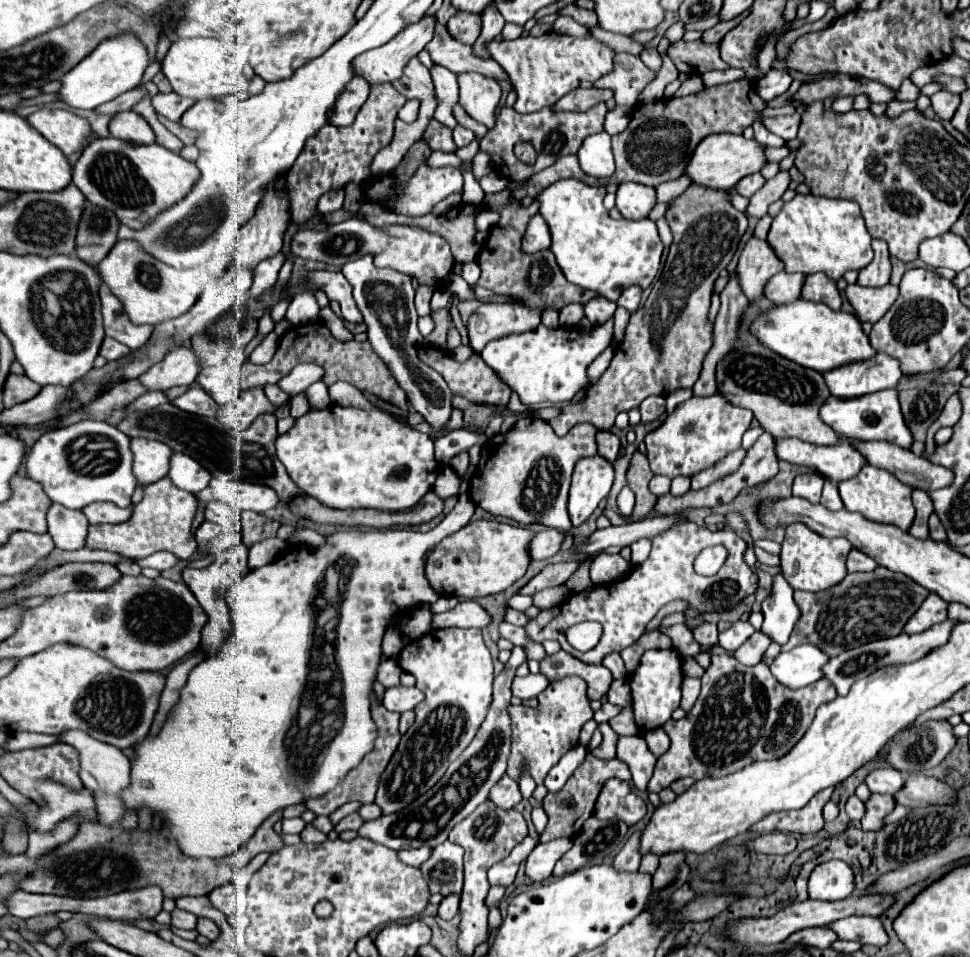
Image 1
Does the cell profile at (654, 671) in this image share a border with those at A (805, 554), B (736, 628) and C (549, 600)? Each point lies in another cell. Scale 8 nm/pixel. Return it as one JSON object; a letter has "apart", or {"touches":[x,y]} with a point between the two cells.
{"A":"apart","B":"apart","C":"apart"}

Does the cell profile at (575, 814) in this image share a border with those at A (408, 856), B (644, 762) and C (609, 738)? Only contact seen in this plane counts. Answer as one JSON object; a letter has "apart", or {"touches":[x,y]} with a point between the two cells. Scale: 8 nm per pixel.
{"A":"apart","B":{"touches":[627,766]},"C":{"touches":[600,758]}}

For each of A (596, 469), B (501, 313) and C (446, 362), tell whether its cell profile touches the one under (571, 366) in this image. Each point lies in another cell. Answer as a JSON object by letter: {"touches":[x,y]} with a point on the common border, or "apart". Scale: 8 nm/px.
{"A":"apart","B":{"touches":[507,335]},"C":{"touches":[495,372]}}

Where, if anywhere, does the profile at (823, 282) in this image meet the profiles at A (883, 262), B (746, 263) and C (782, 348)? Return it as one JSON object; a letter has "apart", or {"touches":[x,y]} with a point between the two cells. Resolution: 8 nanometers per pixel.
{"A":"apart","B":"apart","C":{"touches":[820,303]}}

